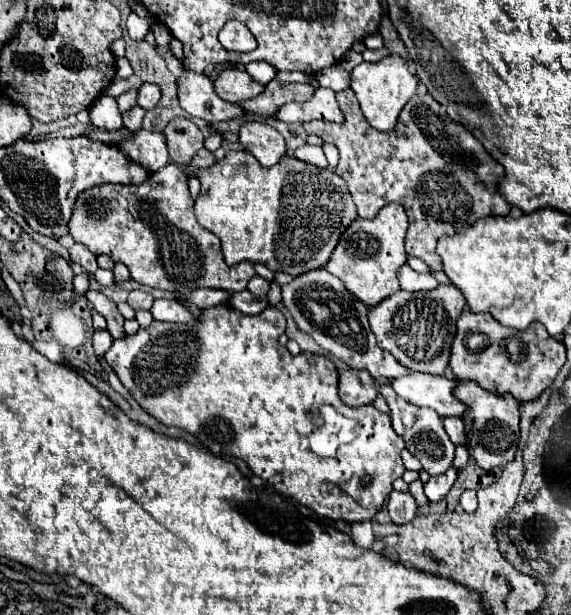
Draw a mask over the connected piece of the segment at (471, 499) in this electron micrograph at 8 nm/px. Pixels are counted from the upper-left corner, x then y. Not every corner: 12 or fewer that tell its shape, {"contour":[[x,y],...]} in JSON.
{"contour":[[466,490],[460,496],[460,506],[466,512],[478,508],[476,492]]}

